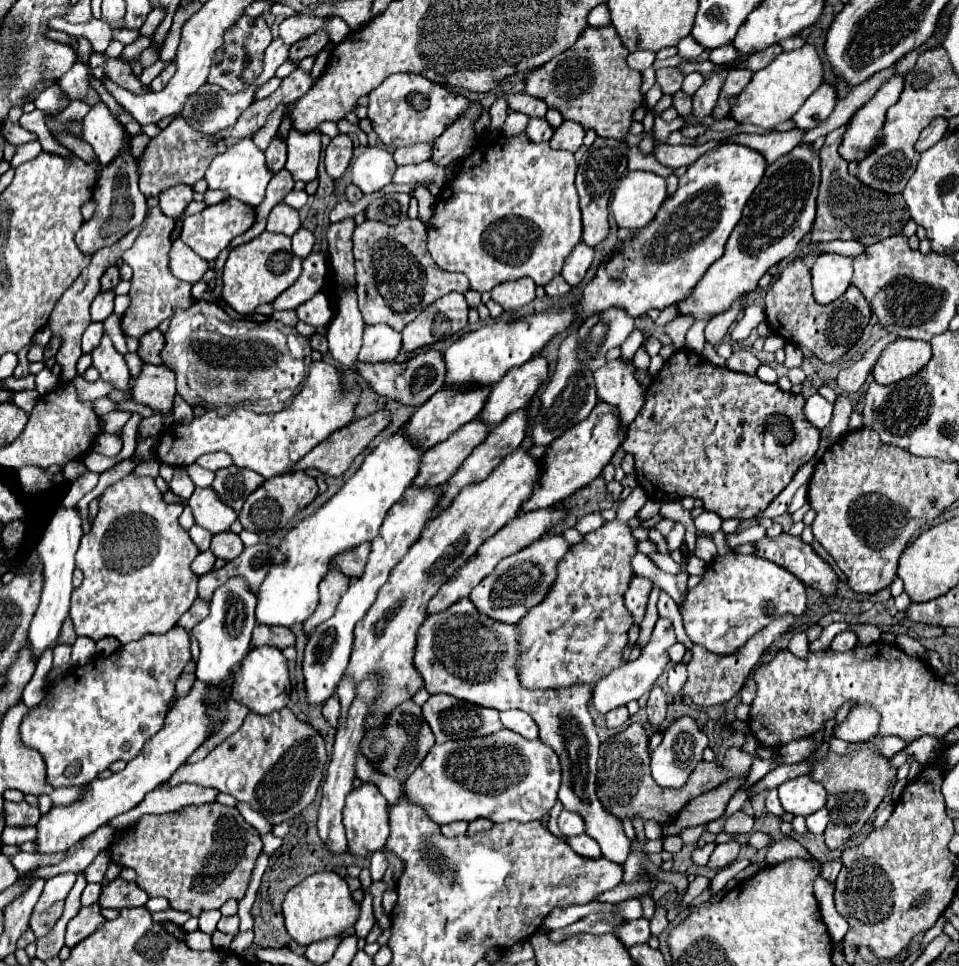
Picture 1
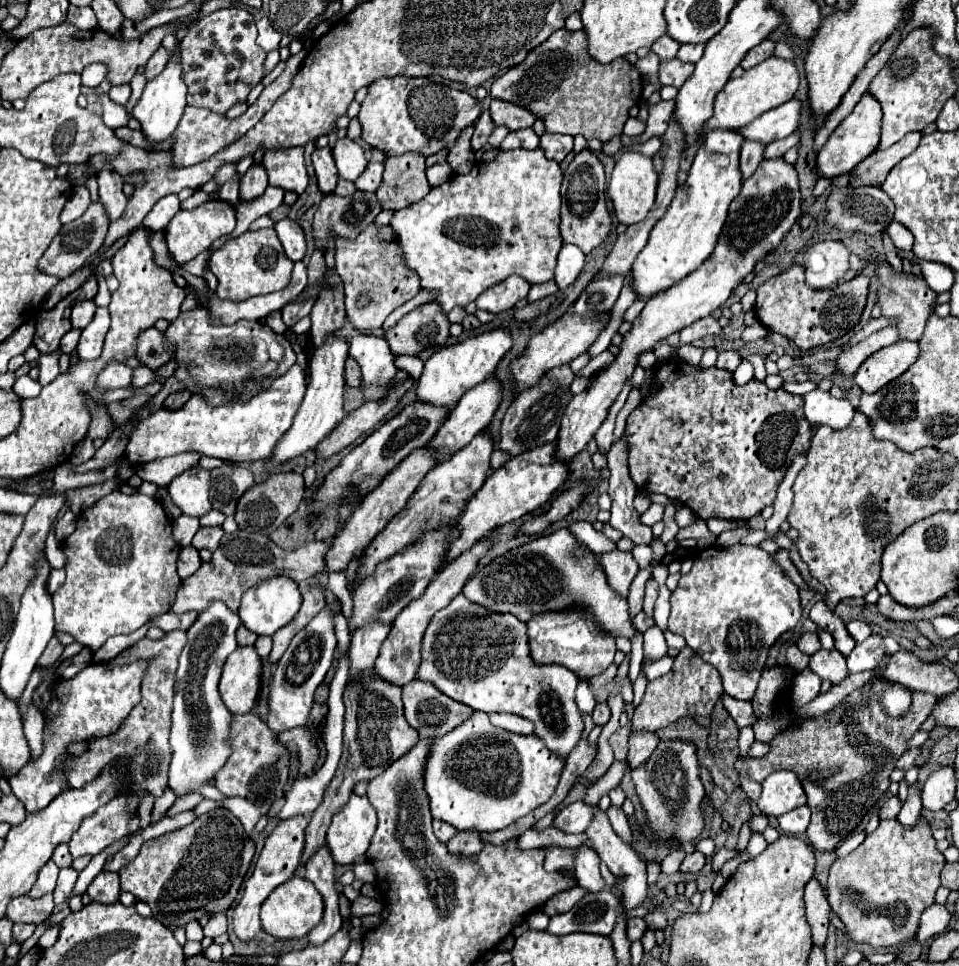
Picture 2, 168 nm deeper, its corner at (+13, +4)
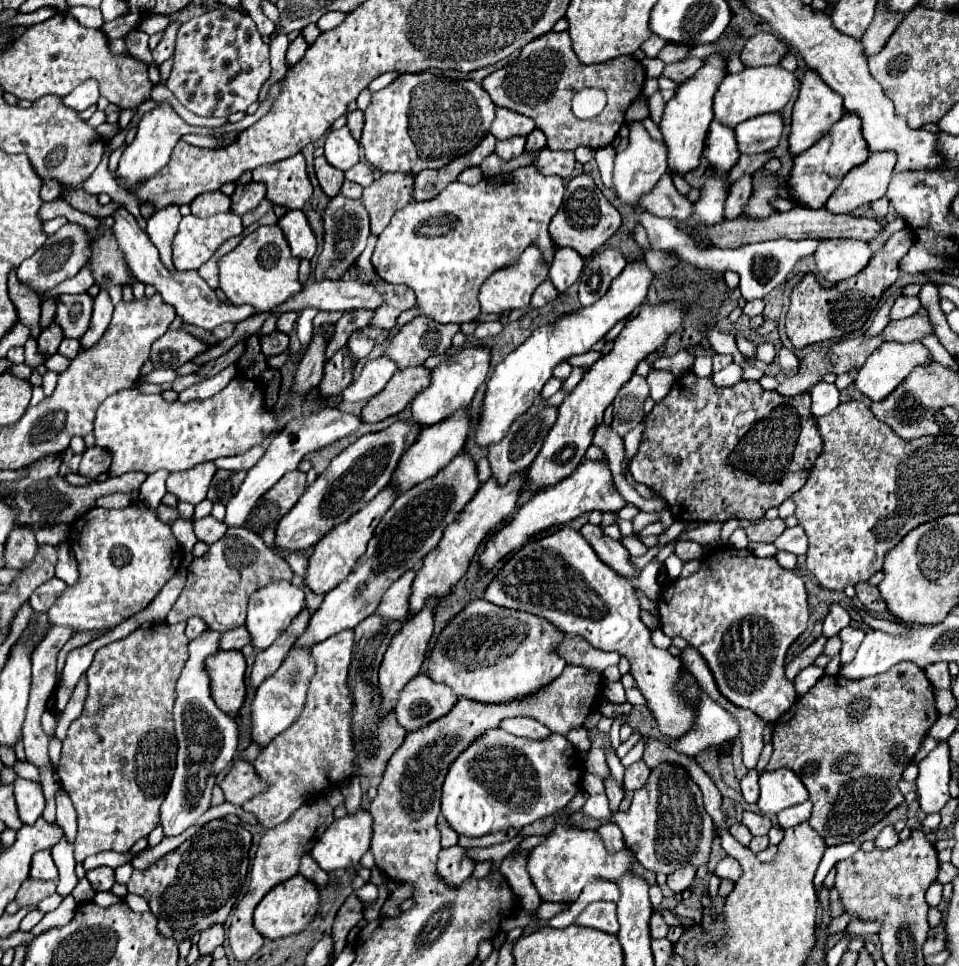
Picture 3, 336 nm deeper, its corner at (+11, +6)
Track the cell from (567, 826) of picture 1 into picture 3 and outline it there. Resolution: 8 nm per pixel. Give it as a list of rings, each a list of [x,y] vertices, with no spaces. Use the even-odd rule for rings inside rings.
[[[592,795],[592,797],[584,803],[582,813],[584,813],[586,817],[592,817],[592,819],[598,819],[598,821],[604,821],[604,823],[608,823],[608,819],[610,819],[610,815],[612,815],[612,811],[608,809],[608,799],[606,799],[606,795]]]

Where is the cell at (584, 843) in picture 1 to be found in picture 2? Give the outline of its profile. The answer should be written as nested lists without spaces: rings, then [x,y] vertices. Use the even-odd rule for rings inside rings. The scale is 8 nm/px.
[[[578,847],[578,855],[576,855],[576,883],[578,887],[586,889],[588,893],[598,893],[606,887],[600,869],[598,869],[598,855],[588,849],[588,847]]]

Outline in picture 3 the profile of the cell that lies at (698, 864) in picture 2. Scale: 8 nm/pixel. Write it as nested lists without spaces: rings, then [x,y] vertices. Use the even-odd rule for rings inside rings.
[[[688,863],[680,871],[674,871],[674,873],[668,875],[668,887],[672,891],[676,891],[676,893],[678,891],[684,891],[684,889],[688,889],[692,885],[694,877],[696,877],[696,867]]]

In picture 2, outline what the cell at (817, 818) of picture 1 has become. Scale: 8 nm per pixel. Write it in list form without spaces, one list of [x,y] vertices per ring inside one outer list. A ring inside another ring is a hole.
[[[802,805],[790,813],[784,813],[782,817],[778,817],[778,823],[780,823],[780,829],[784,833],[790,833],[790,835],[796,835],[796,833],[804,833],[808,823],[810,823],[810,809],[808,805]]]

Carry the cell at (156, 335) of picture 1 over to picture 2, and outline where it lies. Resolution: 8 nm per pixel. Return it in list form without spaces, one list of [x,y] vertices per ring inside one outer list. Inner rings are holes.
[[[154,327],[146,329],[138,337],[138,353],[136,355],[154,373],[174,357],[174,351],[176,351],[176,347],[174,345],[168,347],[164,333],[160,333]]]

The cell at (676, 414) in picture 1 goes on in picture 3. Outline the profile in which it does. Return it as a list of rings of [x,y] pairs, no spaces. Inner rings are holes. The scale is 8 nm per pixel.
[[[688,371],[674,381],[670,393],[654,405],[642,423],[642,441],[628,469],[638,483],[648,485],[668,501],[676,521],[688,523],[762,519],[770,507],[778,507],[806,483],[808,471],[822,451],[816,419],[810,415],[810,393],[786,397],[778,391],[762,389],[758,381],[716,387],[712,377],[700,379]]]

